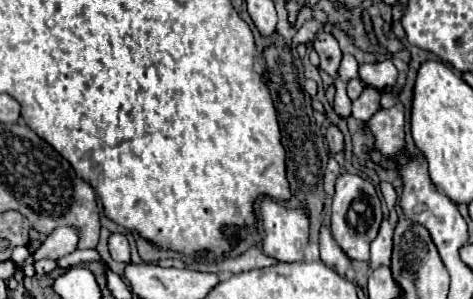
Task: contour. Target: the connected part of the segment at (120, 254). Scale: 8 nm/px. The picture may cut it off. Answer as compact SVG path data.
M113 233L109 237L109 253L115 261L121 261L121 263L129 263L131 257L129 257L129 241L125 235L121 233Z

